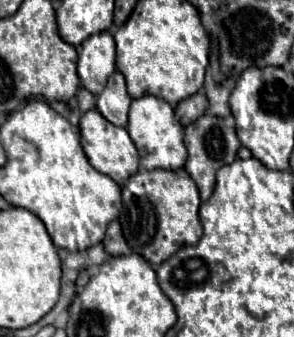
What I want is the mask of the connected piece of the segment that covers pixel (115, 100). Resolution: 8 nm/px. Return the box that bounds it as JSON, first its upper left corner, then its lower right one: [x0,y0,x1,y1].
[96,72,132,126]

